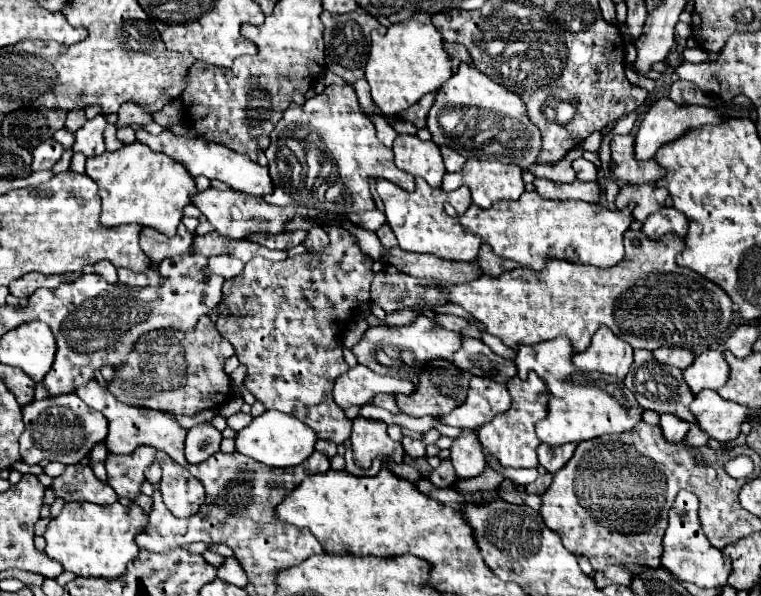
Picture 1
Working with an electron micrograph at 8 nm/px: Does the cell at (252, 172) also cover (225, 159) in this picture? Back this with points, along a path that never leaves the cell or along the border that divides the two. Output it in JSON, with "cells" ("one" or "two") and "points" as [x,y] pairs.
{"cells":"one","points":[[237,173]]}

